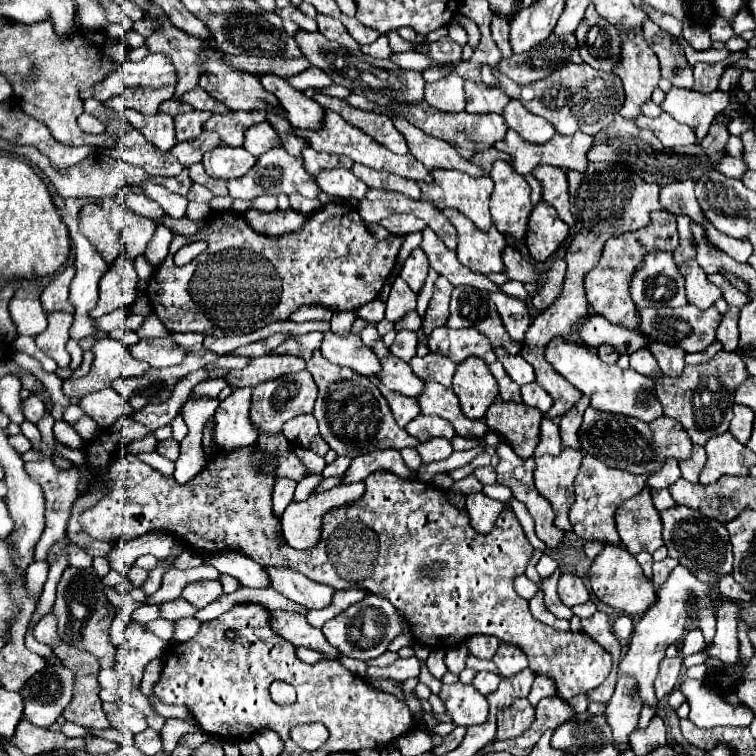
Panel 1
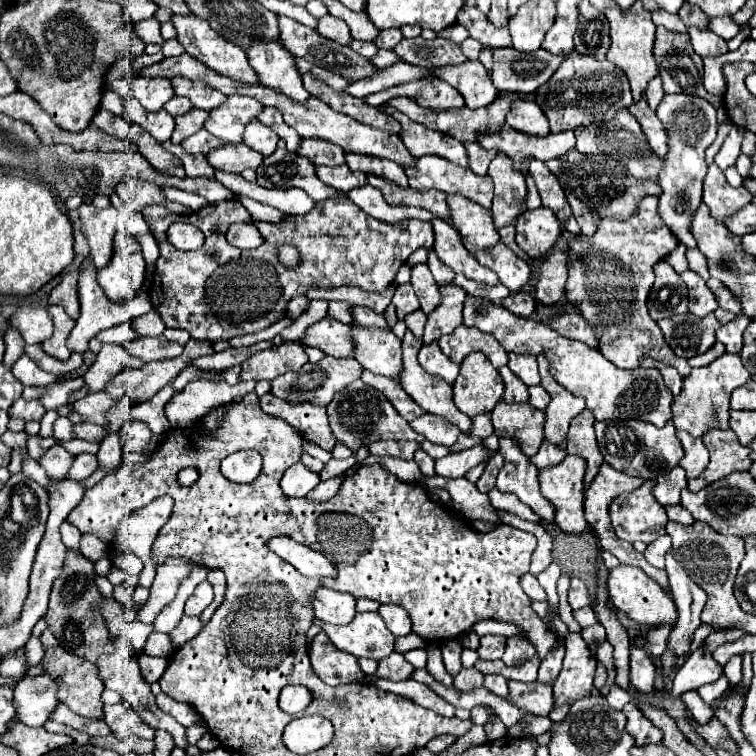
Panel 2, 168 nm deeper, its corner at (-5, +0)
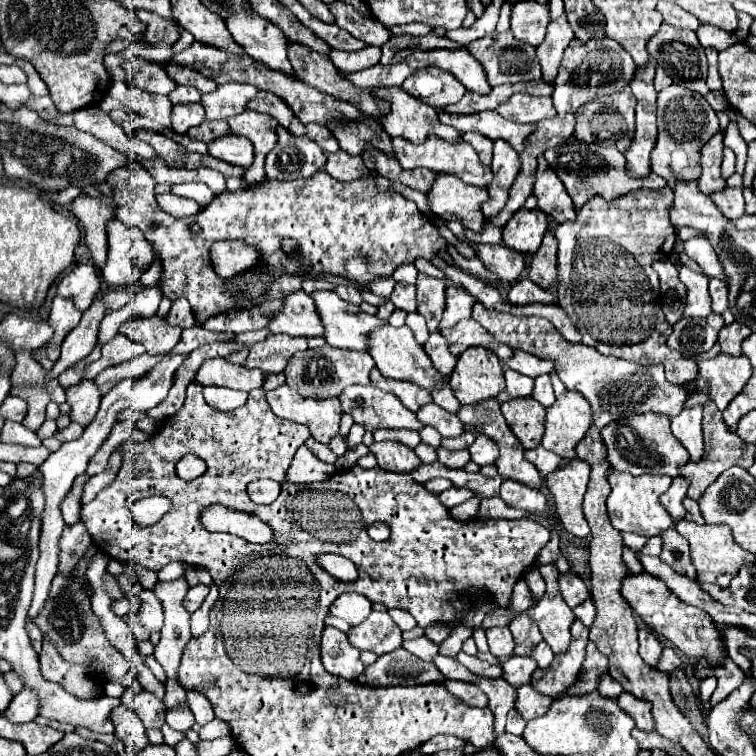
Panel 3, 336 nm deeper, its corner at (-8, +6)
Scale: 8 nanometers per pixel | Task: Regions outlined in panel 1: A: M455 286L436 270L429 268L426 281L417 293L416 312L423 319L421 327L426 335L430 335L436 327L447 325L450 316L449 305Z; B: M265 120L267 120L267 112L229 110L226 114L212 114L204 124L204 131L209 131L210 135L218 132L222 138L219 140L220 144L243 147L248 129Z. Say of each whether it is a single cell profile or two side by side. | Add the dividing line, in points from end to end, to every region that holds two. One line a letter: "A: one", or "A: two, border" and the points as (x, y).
A: two, border (438, 274), (431, 296), (423, 318)
B: one

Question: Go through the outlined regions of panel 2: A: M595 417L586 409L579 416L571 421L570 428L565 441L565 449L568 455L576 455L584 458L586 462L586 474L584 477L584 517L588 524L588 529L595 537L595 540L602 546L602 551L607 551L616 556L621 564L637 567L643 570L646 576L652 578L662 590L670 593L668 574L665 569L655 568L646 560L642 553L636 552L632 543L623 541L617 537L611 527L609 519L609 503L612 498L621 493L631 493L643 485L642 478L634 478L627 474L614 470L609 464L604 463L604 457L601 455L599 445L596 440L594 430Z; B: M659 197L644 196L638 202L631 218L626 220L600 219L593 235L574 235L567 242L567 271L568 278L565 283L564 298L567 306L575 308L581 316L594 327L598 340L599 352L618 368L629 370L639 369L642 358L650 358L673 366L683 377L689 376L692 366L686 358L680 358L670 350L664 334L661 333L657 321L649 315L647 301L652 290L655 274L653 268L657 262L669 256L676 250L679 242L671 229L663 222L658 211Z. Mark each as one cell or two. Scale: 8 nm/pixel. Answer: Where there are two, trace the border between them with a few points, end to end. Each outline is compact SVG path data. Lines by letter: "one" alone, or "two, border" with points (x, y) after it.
A: two, border (603, 462), (594, 477), (585, 492)
B: one

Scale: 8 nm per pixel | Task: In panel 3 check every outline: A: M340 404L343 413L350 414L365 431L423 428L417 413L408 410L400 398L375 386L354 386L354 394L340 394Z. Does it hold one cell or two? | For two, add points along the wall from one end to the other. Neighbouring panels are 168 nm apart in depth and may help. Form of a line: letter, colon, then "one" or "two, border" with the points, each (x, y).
A: one

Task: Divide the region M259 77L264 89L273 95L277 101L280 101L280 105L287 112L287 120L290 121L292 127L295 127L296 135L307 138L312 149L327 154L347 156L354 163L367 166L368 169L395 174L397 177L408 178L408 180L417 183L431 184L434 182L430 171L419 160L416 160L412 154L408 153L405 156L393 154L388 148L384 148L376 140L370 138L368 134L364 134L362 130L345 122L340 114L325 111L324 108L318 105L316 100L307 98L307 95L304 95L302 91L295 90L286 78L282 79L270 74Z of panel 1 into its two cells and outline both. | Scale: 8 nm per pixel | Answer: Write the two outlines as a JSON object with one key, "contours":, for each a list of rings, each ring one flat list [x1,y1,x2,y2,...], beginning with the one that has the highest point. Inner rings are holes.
{"contours":[[[270,74,259,76,262,86,269,94,280,101,287,112,287,120,295,129,322,130,324,127,325,110,316,100,307,98,302,91,290,86,287,79]],[[325,111,324,127,322,130,306,131,304,129,295,129,295,132,296,135,307,138,311,148,318,152,347,156,351,158,354,163,367,166,368,169,381,171,381,173,395,174,397,177,408,178,408,180,417,183,431,184,434,182,430,171,428,171,419,160,416,160,412,154,408,153,405,154,405,156,393,154,388,148,384,148,384,146,378,144,376,140,370,138,368,134,364,134,362,130,345,122,340,114,336,112]]]}

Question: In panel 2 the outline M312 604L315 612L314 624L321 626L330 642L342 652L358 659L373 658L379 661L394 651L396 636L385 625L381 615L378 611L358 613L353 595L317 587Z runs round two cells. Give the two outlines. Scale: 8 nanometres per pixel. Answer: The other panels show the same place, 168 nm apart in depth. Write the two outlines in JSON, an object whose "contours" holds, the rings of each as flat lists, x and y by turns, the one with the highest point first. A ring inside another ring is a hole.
{"contours":[[[317,587,312,604,314,618,333,625,349,625,358,613,353,595,330,588]],[[376,612,357,613,349,625,333,625,314,618,330,642,342,652,359,658,381,660,394,651,396,636]]]}

